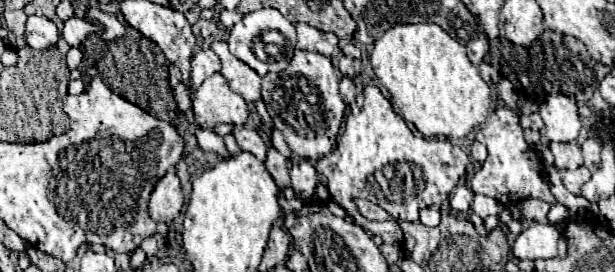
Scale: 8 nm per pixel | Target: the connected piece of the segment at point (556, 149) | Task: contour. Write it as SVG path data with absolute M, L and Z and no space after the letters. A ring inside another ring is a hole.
M570 141L570 143L552 143L550 149L554 153L556 169L576 169L576 167L582 165L580 145L576 141Z

